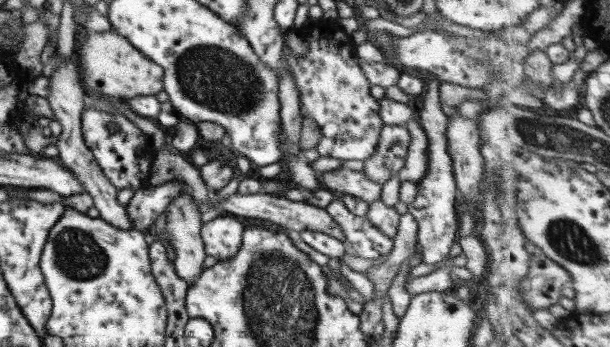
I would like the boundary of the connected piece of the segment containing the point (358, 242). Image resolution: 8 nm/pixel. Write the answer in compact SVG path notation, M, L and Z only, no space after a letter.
M340 200L330 202L325 208L344 232L354 254L366 260L373 260L389 254L394 241L380 229L372 226L367 216L352 214Z

